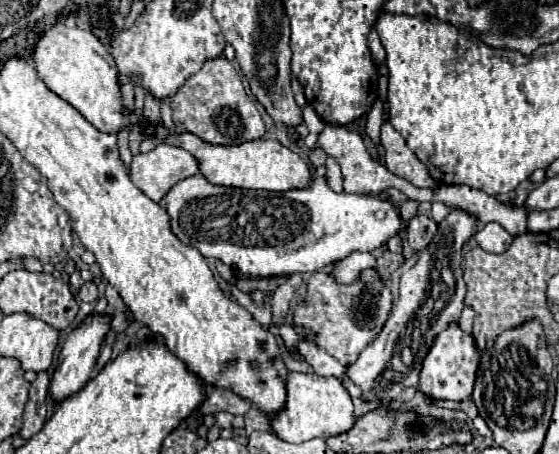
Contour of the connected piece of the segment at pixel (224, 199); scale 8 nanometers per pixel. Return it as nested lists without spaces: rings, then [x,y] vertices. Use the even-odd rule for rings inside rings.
[[[318,167],[316,177],[307,189],[293,189],[285,193],[243,191],[213,185],[203,175],[187,177],[173,185],[163,199],[169,215],[169,227],[181,243],[195,247],[203,257],[221,259],[227,267],[237,269],[237,275],[251,279],[323,271],[335,261],[347,257],[351,251],[373,251],[385,245],[389,237],[403,229],[403,221],[391,203],[349,203],[347,193],[335,193],[327,187],[325,174],[326,168]]]

